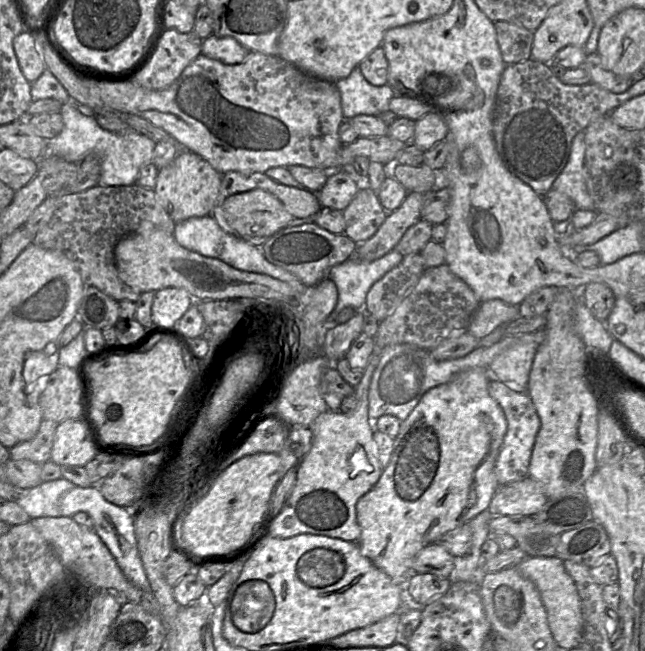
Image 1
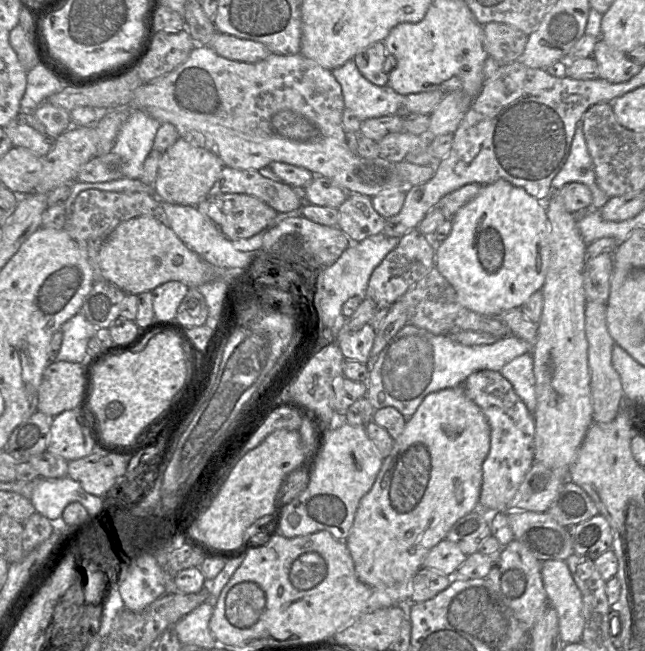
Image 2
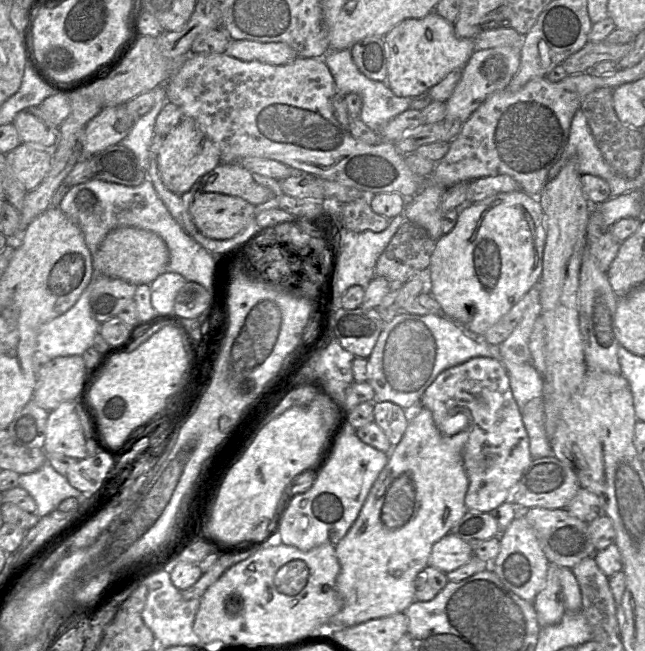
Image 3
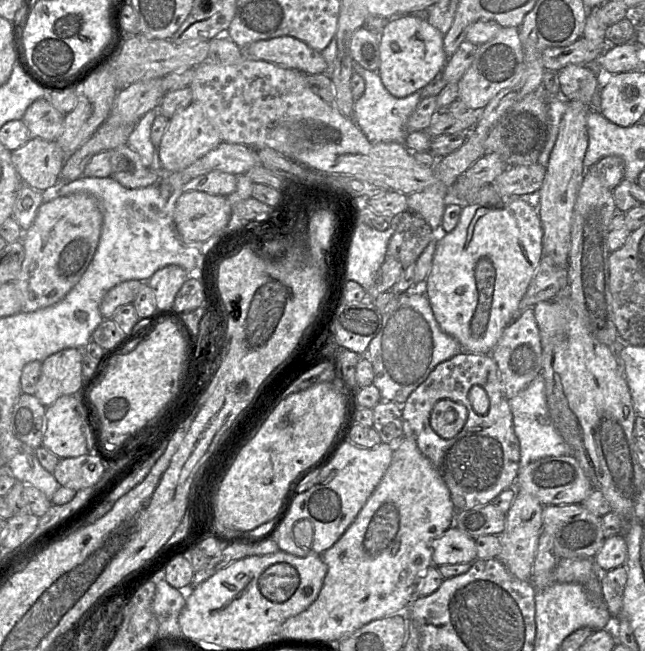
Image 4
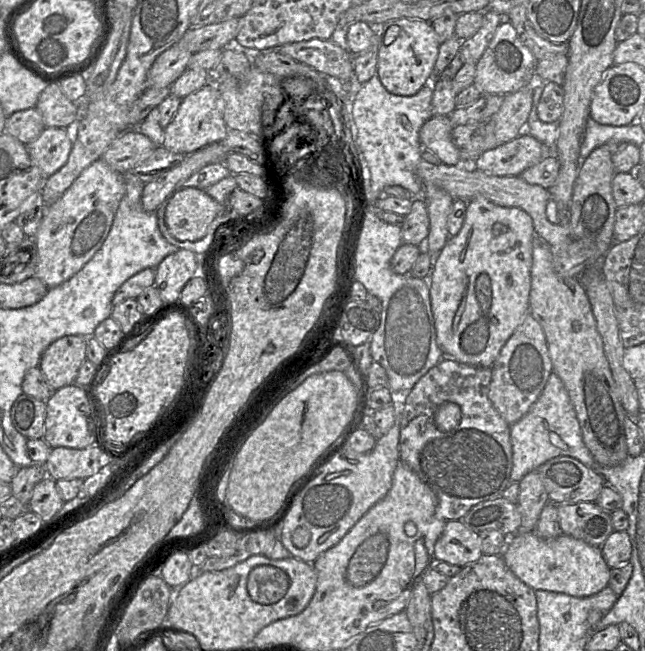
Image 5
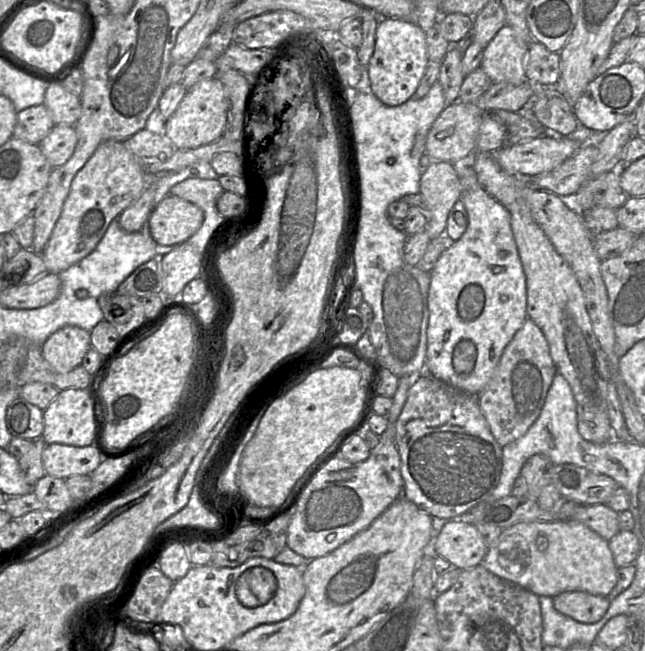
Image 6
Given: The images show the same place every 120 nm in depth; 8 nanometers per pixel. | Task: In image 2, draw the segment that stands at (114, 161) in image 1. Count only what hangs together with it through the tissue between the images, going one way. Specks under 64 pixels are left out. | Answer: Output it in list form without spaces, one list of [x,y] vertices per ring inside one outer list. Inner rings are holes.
[[[132,106],[132,114],[122,125],[111,151],[123,161],[123,178],[139,179],[144,161],[153,148],[160,122]]]

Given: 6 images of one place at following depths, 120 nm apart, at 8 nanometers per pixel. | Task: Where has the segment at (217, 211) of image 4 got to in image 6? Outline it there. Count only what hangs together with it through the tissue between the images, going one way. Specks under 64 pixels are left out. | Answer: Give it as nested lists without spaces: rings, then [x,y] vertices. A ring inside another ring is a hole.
[[[169,193],[153,208],[147,221],[154,242],[172,246],[186,242],[201,227],[203,219],[202,209]]]

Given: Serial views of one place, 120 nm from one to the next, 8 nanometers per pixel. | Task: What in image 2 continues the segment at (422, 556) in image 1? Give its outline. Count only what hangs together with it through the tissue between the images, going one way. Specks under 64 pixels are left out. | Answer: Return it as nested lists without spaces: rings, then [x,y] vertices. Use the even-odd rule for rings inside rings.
[[[444,539],[428,553],[423,562],[423,568],[455,577],[456,571],[466,559],[467,555],[461,551],[457,544]]]

